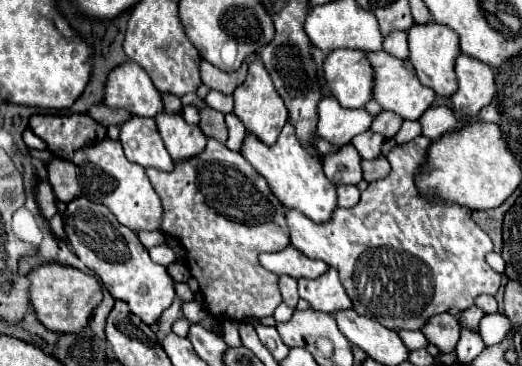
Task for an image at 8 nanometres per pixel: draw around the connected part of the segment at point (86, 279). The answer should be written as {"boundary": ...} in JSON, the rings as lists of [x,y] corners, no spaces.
{"boundary":[[[45,263],[35,267],[27,277],[31,281],[31,305],[35,307],[39,321],[57,333],[79,333],[101,303],[101,287],[97,279],[79,269],[61,263]]]}

